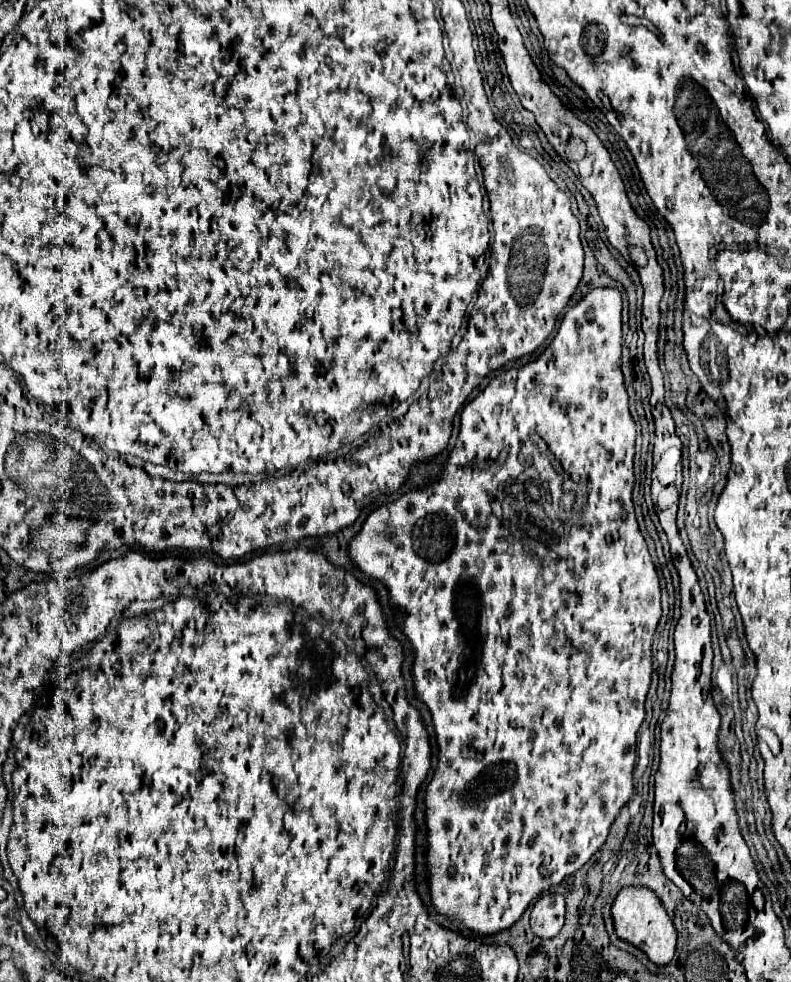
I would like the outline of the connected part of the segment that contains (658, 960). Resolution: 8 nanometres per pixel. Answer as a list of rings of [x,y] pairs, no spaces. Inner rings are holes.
[[[623,887],[611,905],[613,915],[613,927],[619,939],[639,947],[651,963],[655,965],[667,965],[673,959],[675,943],[677,943],[677,931],[665,913],[661,901],[657,895],[647,887]]]

